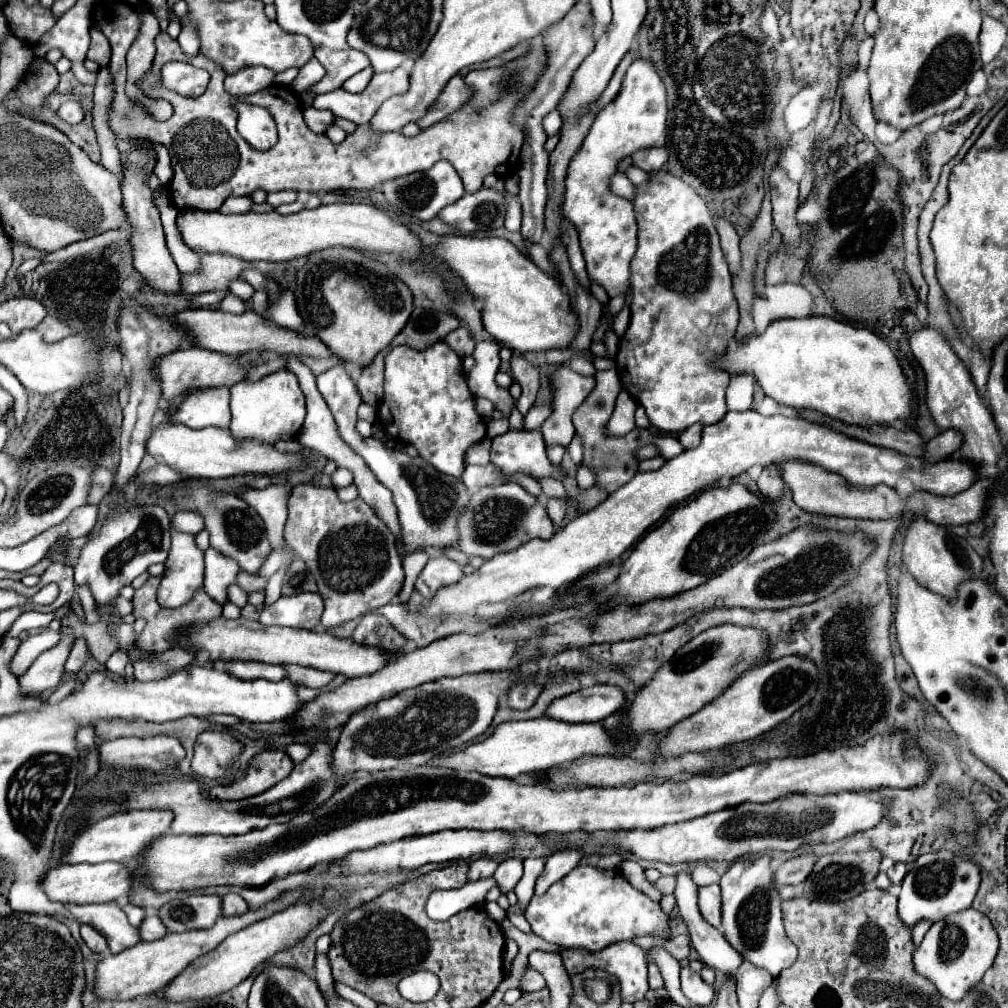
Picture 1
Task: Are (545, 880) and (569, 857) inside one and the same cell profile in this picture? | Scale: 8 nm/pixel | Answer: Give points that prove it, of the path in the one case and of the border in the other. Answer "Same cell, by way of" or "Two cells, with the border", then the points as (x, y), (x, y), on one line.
Same cell, by way of (555, 866)

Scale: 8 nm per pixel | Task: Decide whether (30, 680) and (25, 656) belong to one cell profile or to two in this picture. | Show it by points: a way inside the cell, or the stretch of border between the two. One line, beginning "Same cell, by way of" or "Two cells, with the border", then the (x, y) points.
Two cells, with the border (18, 677), (26, 672), (42, 652), (47, 652), (55, 645), (58, 645), (67, 629)

